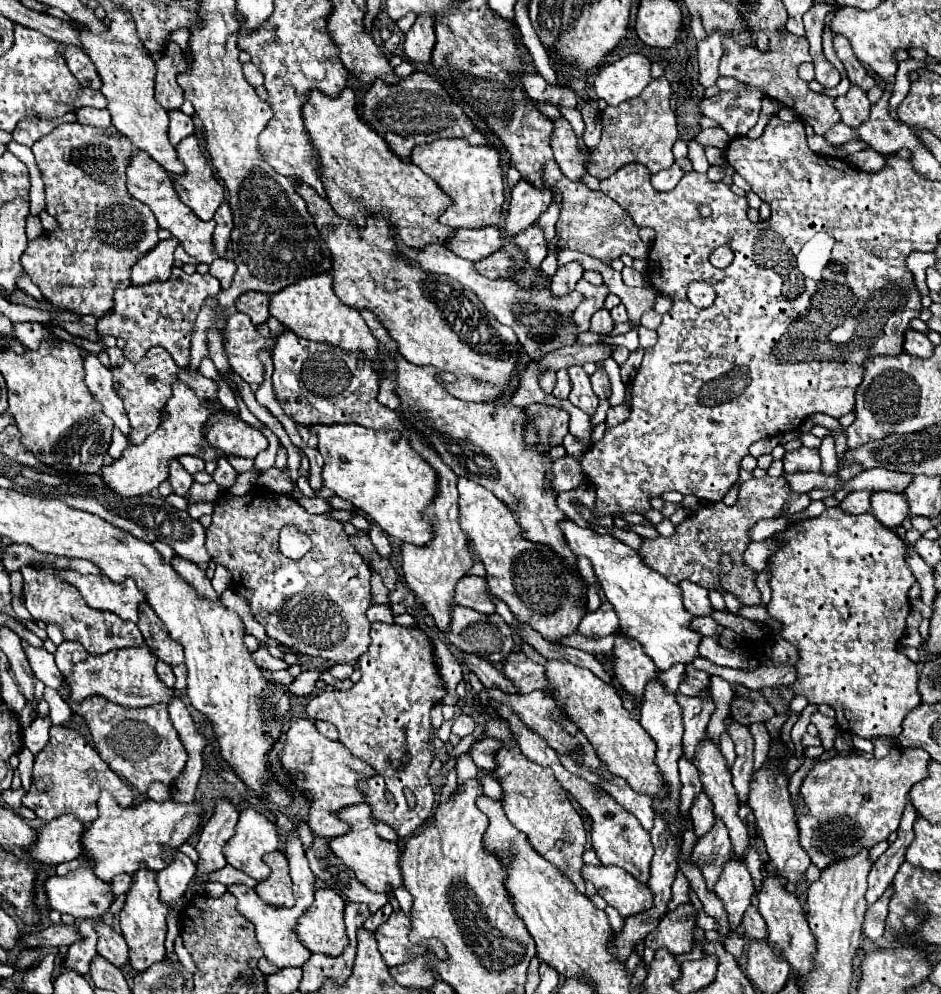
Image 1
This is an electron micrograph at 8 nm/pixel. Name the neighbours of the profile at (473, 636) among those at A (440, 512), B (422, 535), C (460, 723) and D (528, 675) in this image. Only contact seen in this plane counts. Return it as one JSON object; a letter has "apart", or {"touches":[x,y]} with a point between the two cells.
{"A":{"touches":[449,622]},"B":"apart","C":"apart","D":{"touches":[507,656]}}

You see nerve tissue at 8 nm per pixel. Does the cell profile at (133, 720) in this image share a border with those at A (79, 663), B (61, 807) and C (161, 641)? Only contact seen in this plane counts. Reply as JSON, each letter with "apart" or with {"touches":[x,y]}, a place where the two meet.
{"A":{"touches":[114,702]},"B":{"touches":[111,768]},"C":"apart"}

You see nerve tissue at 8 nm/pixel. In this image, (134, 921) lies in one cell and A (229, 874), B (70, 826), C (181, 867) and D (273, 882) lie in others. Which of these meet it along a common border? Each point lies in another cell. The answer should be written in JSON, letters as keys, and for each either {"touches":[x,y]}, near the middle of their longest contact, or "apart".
{"A":"apart","B":"apart","C":{"touches":[159,892]},"D":"apart"}

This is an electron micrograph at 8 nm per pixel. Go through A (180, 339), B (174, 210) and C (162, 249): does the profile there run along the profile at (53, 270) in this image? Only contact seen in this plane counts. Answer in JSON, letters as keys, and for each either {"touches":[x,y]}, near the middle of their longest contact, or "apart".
{"A":{"touches":[114,301]},"B":{"touches":[134,197]},"C":{"touches":[139,259]}}

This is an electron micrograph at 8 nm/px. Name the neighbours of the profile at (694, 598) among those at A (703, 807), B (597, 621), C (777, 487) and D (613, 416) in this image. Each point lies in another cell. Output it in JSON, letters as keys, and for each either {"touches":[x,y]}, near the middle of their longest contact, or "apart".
{"A":"apart","B":"apart","C":{"touches":[695,583]},"D":"apart"}

